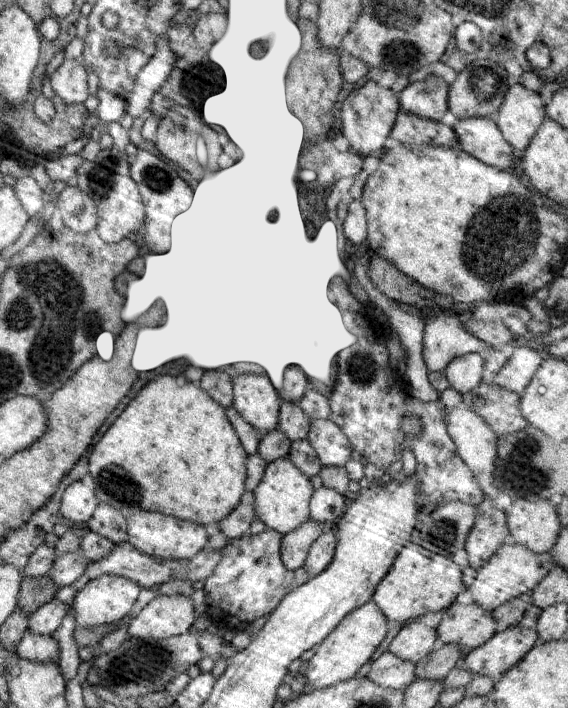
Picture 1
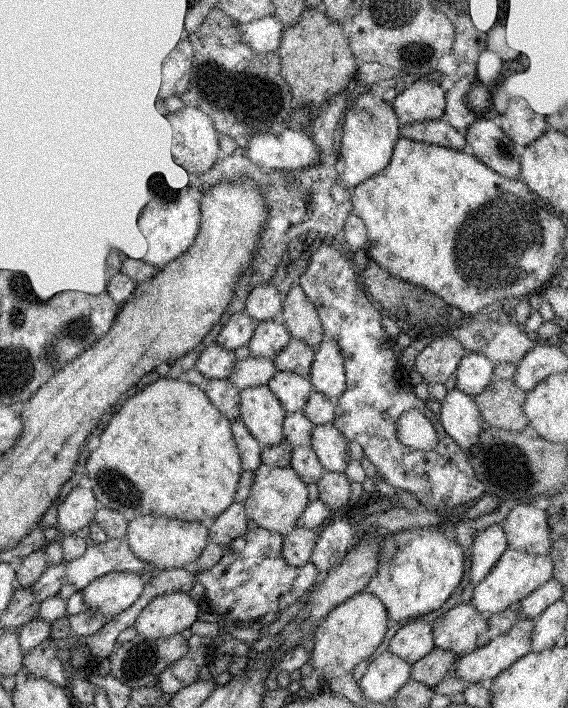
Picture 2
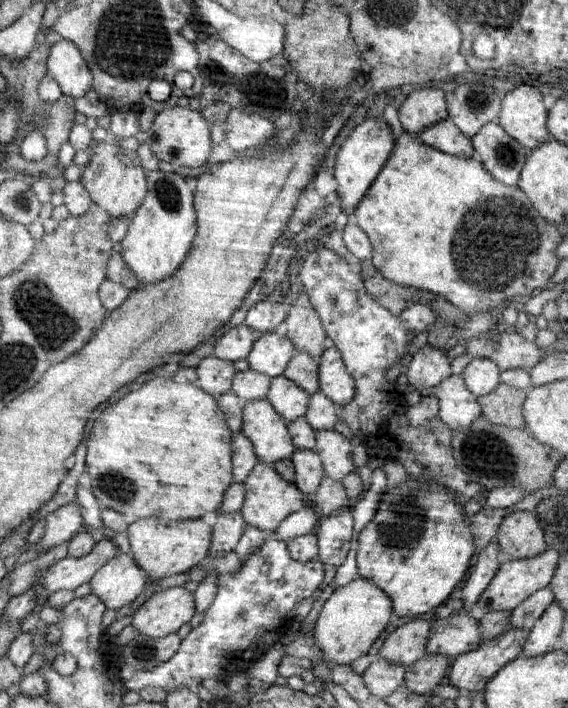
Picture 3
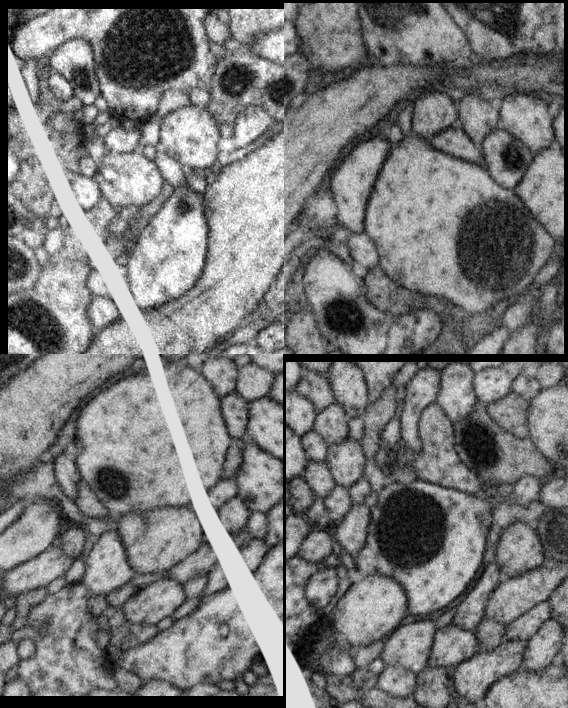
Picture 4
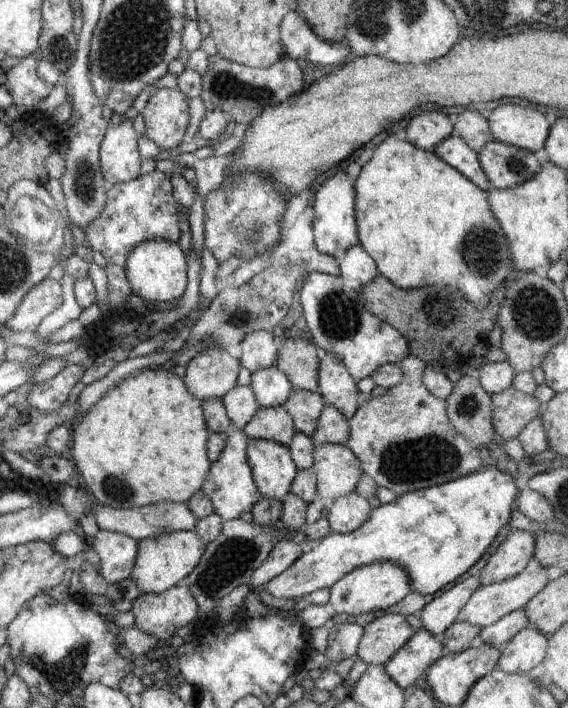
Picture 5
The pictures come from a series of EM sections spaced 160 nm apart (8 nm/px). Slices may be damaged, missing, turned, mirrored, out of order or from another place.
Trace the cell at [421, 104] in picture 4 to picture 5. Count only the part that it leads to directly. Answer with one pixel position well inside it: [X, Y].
[428, 130]

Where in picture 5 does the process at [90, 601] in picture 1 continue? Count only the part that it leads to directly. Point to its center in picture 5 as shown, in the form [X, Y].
[117, 553]

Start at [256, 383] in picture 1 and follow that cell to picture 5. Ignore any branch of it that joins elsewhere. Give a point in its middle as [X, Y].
[273, 466]

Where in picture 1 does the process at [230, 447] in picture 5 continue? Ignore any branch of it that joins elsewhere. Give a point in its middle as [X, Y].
[283, 499]

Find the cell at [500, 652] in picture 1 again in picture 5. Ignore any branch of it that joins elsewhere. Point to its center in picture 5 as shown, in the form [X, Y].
[451, 677]

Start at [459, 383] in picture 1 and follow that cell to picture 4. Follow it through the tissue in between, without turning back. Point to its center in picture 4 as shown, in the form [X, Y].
[490, 385]

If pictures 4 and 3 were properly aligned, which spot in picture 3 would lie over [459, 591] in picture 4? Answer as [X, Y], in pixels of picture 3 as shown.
[453, 586]

